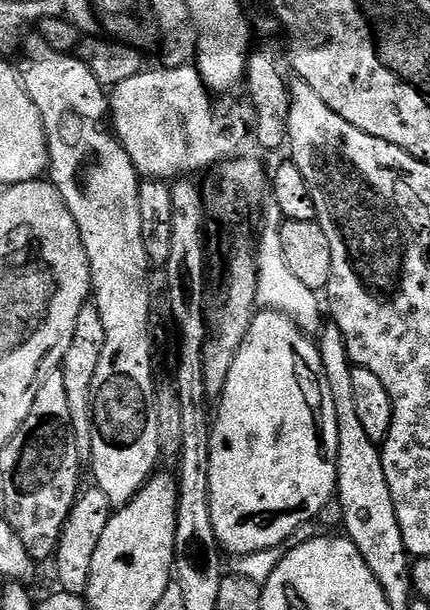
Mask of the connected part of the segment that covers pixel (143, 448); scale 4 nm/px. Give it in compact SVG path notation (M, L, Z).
M29 32L24 35L23 50L24 46L25 62L29 67L23 70L23 81L25 91L31 96L35 108L39 108L39 116L45 125L45 135L47 136L47 144L49 145L49 168L47 174L54 188L59 192L59 196L63 196L63 200L67 204L71 216L75 216L75 224L81 233L83 248L87 252L87 260L91 268L91 280L93 281L91 298L99 308L99 316L103 319L105 347L99 356L99 368L95 371L95 380L91 380L91 388L93 389L92 481L103 492L107 492L107 500L111 500L114 508L120 508L126 506L143 489L146 482L153 477L155 471L158 469L157 461L162 461L163 458L161 453L161 437L159 436L159 412L157 411L158 383L156 381L153 382L153 334L149 331L149 269L151 269L151 263L147 256L147 248L143 248L143 220L139 220L139 188L141 187L142 179L138 175L135 164L131 164L131 156L127 156L123 144L119 141L116 134L113 133L109 116L109 94L106 93L100 82L95 78L93 71L88 67L87 63L72 53L55 51L37 32Z

